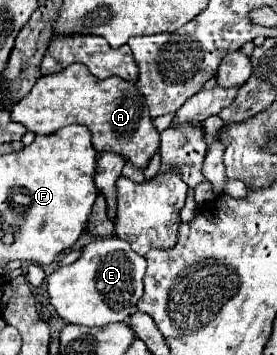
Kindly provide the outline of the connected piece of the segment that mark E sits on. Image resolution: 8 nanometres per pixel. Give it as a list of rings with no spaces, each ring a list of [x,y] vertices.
[[[97,237],[83,247],[81,257],[67,267],[59,267],[47,277],[49,301],[57,315],[75,325],[103,327],[109,323],[127,321],[137,311],[137,301],[143,295],[143,275],[147,261],[137,255],[127,241],[113,237]]]

